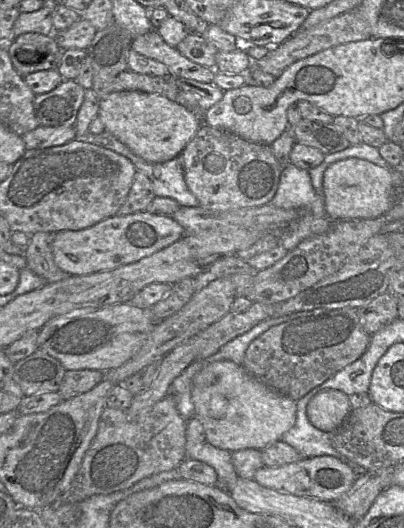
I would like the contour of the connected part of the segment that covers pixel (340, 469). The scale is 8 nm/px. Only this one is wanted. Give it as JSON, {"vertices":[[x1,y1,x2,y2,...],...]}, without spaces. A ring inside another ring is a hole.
{"vertices":[[318,456,303,458,279,467,262,467,253,479,261,486,279,492,335,503,351,488,356,477,356,472,340,459,333,456]]}

